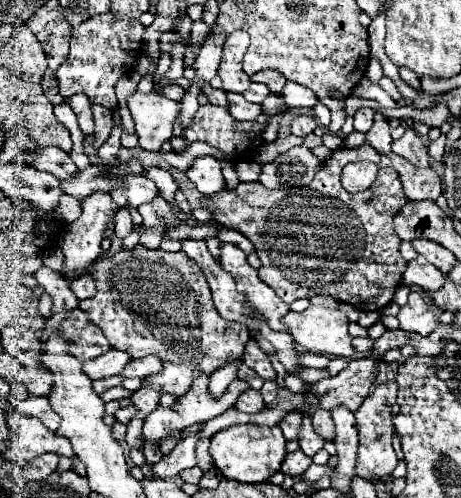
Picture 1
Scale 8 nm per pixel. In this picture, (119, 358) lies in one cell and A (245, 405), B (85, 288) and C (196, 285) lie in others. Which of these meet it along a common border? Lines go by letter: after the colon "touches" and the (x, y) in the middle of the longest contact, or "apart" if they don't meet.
A: apart
B: apart
C: touches (124, 350)

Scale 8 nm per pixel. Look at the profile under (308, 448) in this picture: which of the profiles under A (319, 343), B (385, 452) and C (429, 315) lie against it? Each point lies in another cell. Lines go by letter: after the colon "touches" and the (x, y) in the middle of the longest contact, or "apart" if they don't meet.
A: apart
B: apart
C: apart

